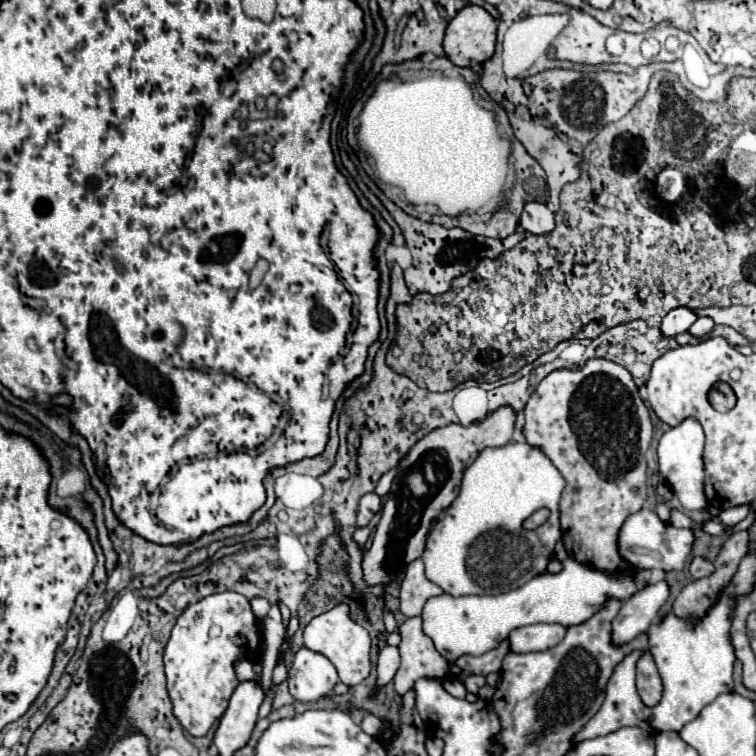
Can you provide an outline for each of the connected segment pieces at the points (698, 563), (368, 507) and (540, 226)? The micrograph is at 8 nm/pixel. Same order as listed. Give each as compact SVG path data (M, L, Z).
M694 557L692 563L690 563L690 575L694 579L702 579L702 577L708 577L714 573L714 563L704 559L704 557Z
M368 493L364 495L359 502L358 527L366 527L370 523L370 519L380 511L380 497L376 493Z
M536 201L526 203L520 217L520 225L526 233L548 235L554 229L554 213L542 203L536 203Z

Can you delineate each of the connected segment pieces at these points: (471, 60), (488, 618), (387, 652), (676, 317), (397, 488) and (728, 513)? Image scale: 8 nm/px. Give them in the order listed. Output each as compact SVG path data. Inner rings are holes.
M466 5L448 23L444 35L446 57L458 67L488 61L496 45L496 21L478 5Z
M568 557L562 561L564 569L556 575L542 573L530 579L526 585L490 597L466 595L466 597L452 597L452 595L438 595L432 597L422 611L424 633L434 641L436 651L446 659L454 661L460 655L482 655L502 639L508 637L510 631L532 625L532 623L558 623L562 627L572 627L588 621L594 613L602 609L602 605L610 599L626 601L640 585L636 583L632 573L608 573L598 571L594 567L582 565L576 559Z
M386 645L378 655L378 687L384 687L388 681L392 681L398 667L400 667L398 647Z
M686 307L672 309L672 311L662 319L660 333L662 333L664 337L676 337L676 335L680 335L680 333L686 333L696 319L698 319L698 317L694 315L692 309L686 309Z
M502 407L474 425L454 423L434 429L422 437L406 457L402 457L390 493L382 497L382 517L372 545L364 551L362 579L368 587L380 585L386 589L398 579L400 569L406 569L408 563L424 553L432 521L436 521L458 495L464 469L470 467L486 447L502 447L510 443L514 421L516 413L510 407Z
M740 505L740 507L734 507L734 509L724 509L720 513L720 521L726 523L726 525L736 525L746 515L748 515L748 505Z

